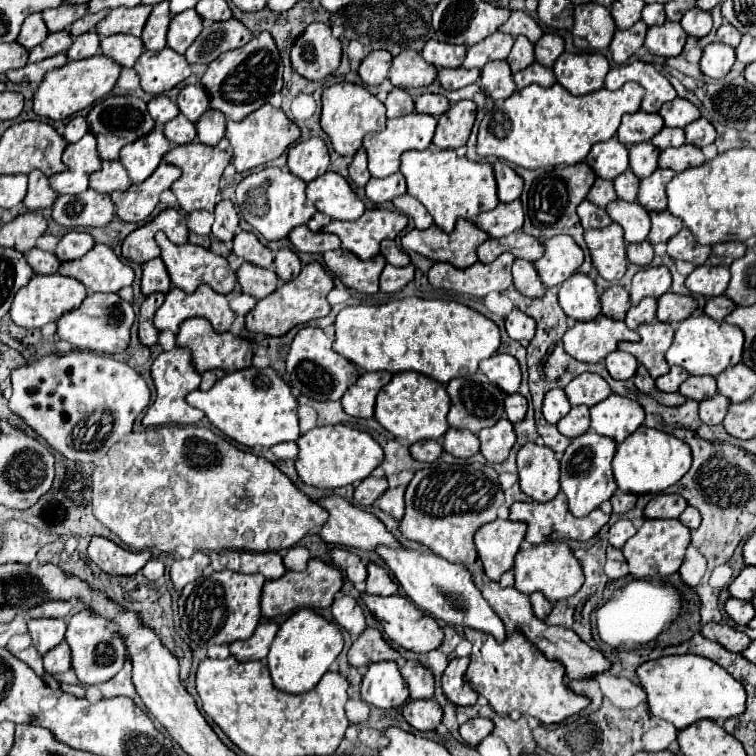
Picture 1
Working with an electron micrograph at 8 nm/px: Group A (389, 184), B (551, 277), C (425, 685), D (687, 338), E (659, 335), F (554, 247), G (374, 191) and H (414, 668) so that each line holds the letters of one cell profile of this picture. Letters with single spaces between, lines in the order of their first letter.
A G
B F
C H
D
E

